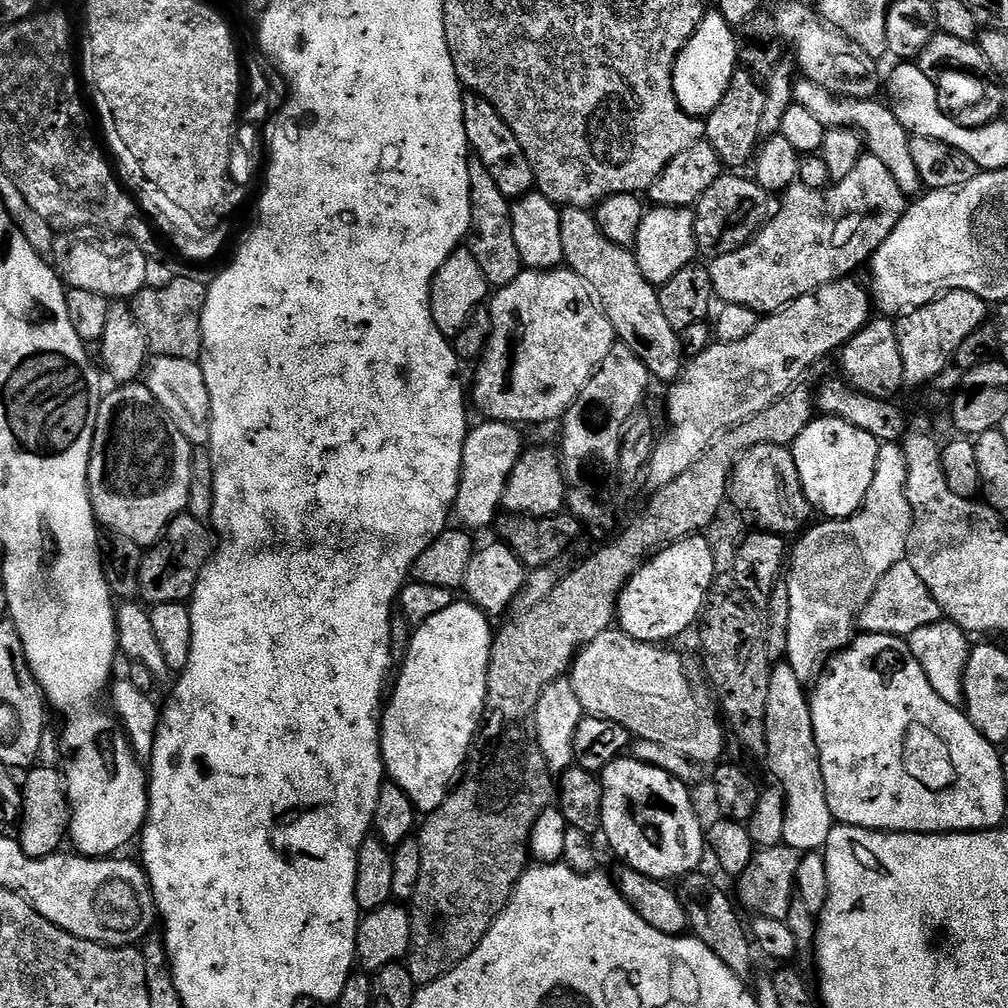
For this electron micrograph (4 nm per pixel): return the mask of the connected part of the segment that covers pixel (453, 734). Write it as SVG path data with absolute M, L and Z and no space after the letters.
M454 602L450 606L446 606L446 610L442 610L442 614L434 614L434 618L430 618L425 624L419 625L413 631L416 633L413 634L412 641L408 644L408 657L405 658L404 665L400 668L401 676L396 680L396 689L393 692L391 689L390 695L383 705L380 717L380 745L384 755L384 770L387 779L398 785L408 796L417 813L427 814L438 810L438 806L442 806L442 802L452 791L458 777L465 771L466 765L469 763L470 753L473 751L474 741L477 739L478 729L481 727L485 714L484 703L488 693L488 667L490 666L490 654L492 653L494 639L492 624L493 621L481 608L475 608L473 604L467 602L461 602L461 604Z

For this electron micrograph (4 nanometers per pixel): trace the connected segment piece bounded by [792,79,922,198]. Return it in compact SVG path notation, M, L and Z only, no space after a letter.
M801 79L793 85L792 97L793 103L805 107L814 118L818 118L818 122L822 122L824 129L851 128L852 131L861 133L867 151L871 155L877 156L886 165L886 170L890 170L890 174L894 174L894 182L904 192L905 197L915 197L921 191L918 166L914 166L914 156L910 154L912 136L904 129L902 122L898 122L898 118L894 118L892 109L887 103L879 104L879 99L876 98L870 100L837 98L822 86L806 79Z

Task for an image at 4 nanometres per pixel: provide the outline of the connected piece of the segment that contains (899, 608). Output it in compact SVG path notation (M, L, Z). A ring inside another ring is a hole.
M902 559L894 566L890 566L890 570L886 570L870 602L860 611L858 624L865 633L872 633L875 636L886 634L907 638L910 634L914 634L914 630L922 630L924 626L939 624L941 620L940 607L930 594L930 590L926 590L926 582L918 578L914 566L910 566L907 559Z

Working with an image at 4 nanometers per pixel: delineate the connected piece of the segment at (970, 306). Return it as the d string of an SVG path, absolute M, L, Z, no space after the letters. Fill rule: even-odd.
M954 290L941 294L934 302L911 309L895 321L898 346L902 350L902 370L905 385L927 386L948 364L958 346L974 334L989 319L989 305L978 294L966 290Z

